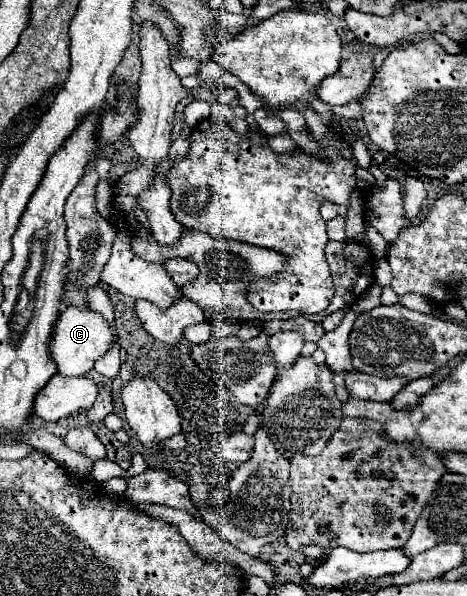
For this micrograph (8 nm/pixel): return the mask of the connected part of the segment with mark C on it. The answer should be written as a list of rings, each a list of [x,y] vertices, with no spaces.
[[[67,307],[59,313],[59,319],[53,327],[51,339],[49,339],[49,355],[51,361],[57,367],[57,373],[61,375],[87,375],[93,369],[93,363],[109,349],[113,343],[113,335],[105,319],[91,309],[77,309]]]

